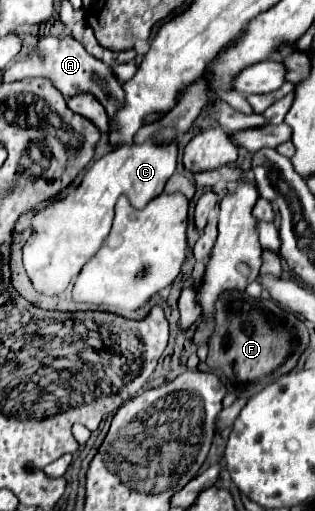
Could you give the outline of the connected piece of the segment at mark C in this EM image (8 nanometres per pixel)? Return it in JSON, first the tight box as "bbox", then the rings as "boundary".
{"bbox":[24,143,176,297],"boundary":[[[176,143],[122,145],[94,161],[84,173],[80,185],[68,187],[64,197],[44,201],[44,205],[32,215],[34,231],[24,245],[24,269],[34,289],[48,297],[60,295],[108,237],[118,197],[126,195],[134,207],[144,207],[150,199],[158,197],[176,171],[176,155]]]}

